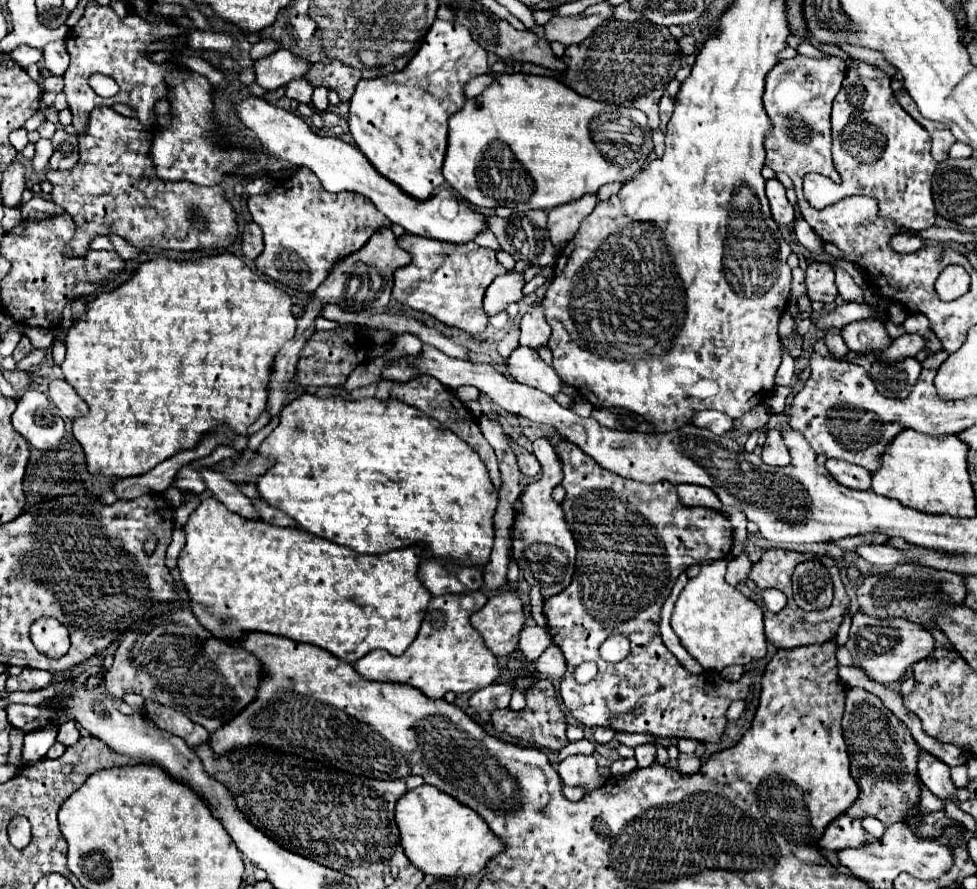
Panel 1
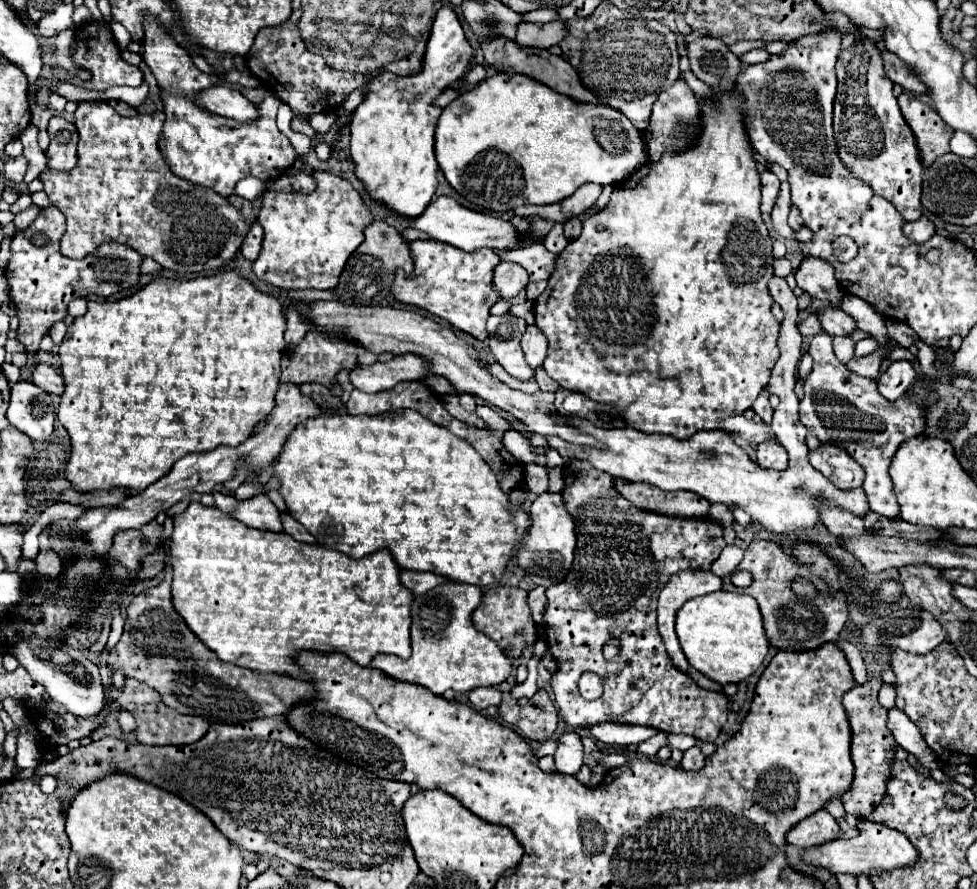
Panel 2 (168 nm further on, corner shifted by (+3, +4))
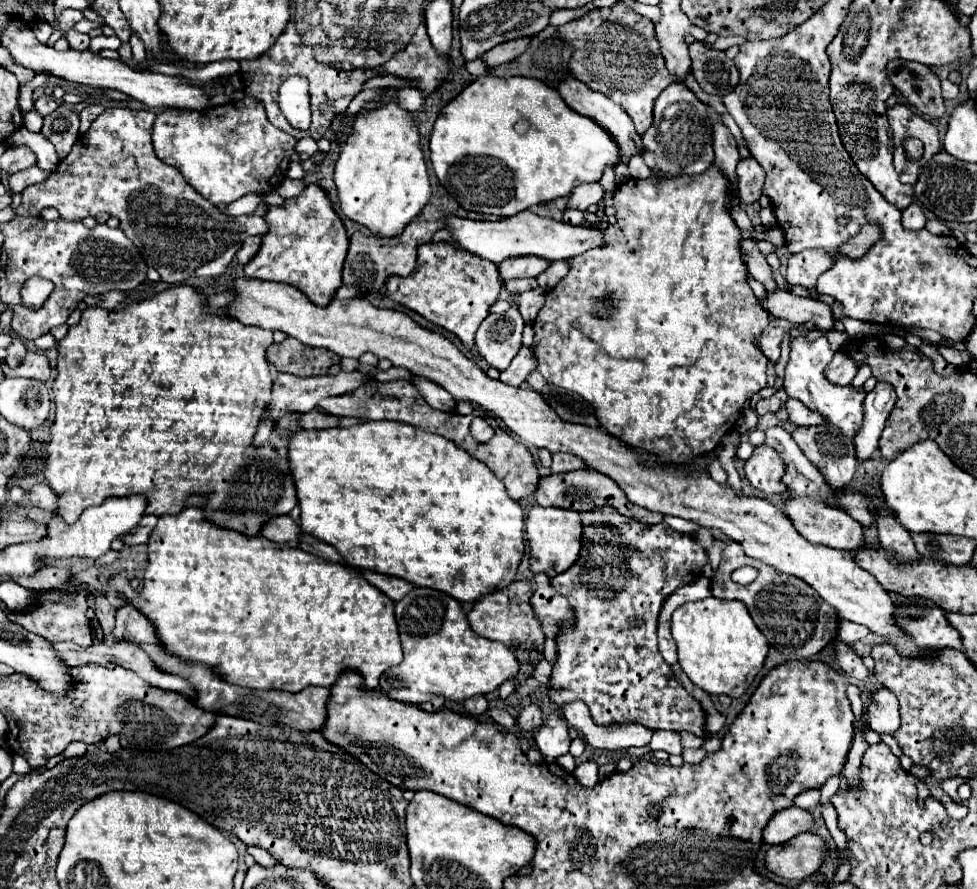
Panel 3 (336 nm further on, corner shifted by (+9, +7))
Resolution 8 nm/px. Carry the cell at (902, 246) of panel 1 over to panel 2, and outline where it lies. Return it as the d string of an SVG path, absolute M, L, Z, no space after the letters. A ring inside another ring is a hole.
M924 216L918 222L906 222L904 228L902 228L902 232L904 232L904 236L908 240L920 244L920 242L926 242L936 232L936 228L934 228L934 222Z

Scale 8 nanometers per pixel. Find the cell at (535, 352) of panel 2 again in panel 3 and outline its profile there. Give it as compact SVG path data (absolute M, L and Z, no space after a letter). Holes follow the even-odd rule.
M522 347L520 353L512 359L512 363L508 365L508 369L504 369L500 373L500 381L512 387L520 387L520 383L526 379L526 375L536 369L536 357L532 353L532 349Z

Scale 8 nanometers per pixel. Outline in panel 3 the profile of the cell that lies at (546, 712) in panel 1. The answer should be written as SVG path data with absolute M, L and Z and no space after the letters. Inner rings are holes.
M528 705L528 707L520 709L518 725L524 731L534 731L534 727L540 727L542 721L544 721L544 715L542 715L542 709L538 705Z

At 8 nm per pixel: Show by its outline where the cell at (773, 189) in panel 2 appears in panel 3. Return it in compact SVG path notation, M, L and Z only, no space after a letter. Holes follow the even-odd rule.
M752 157L740 159L738 181L740 181L740 197L744 197L746 203L754 203L760 199L760 191L764 185L764 171L756 163L756 159Z

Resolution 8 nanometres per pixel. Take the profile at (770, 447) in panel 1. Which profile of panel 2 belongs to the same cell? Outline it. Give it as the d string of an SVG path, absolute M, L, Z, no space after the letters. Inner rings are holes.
M766 440L758 444L758 458L756 462L762 468L774 468L774 470L784 470L788 466L788 454L782 444L774 440Z

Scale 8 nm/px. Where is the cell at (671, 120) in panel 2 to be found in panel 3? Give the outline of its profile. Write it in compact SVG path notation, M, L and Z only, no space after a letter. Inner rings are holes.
M682 83L668 85L654 103L654 123L642 135L646 153L642 155L644 163L652 173L660 177L694 177L702 175L714 163L712 151L712 119L708 109L696 95Z

